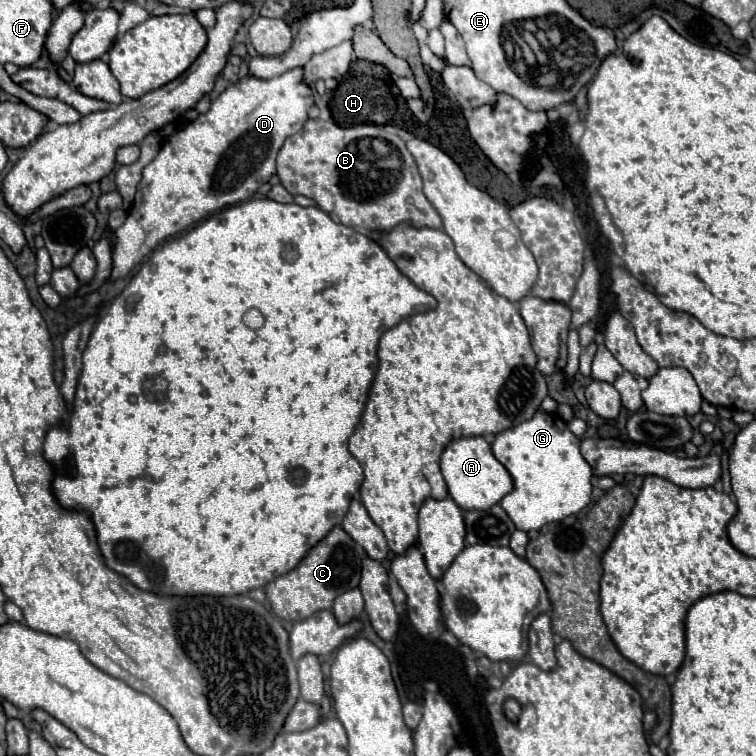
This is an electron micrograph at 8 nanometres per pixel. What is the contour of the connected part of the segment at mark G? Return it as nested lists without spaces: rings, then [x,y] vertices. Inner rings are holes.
[[[539,409],[531,419],[497,433],[491,449],[513,479],[513,491],[501,499],[501,507],[517,529],[533,531],[545,523],[561,521],[591,501],[593,471],[579,453],[579,439],[559,415]]]

